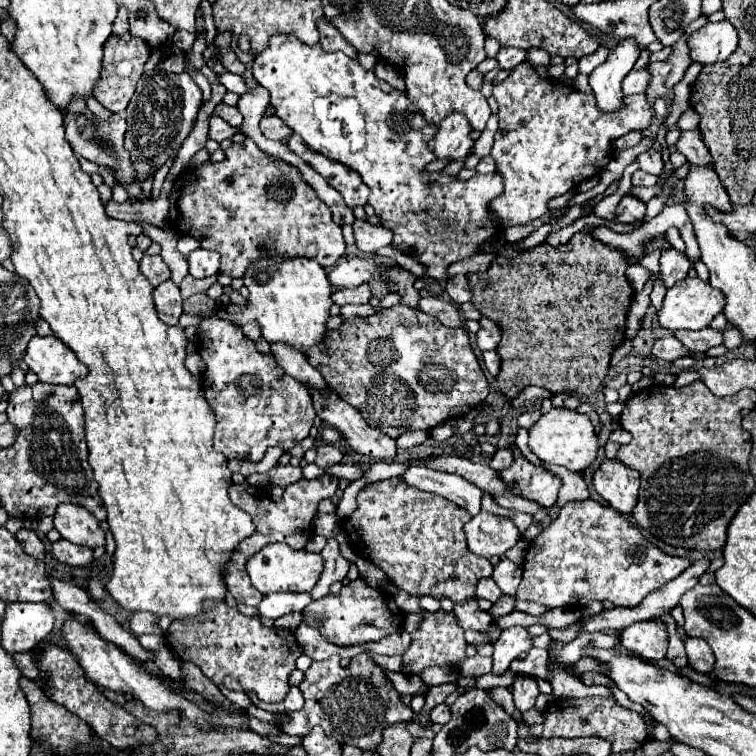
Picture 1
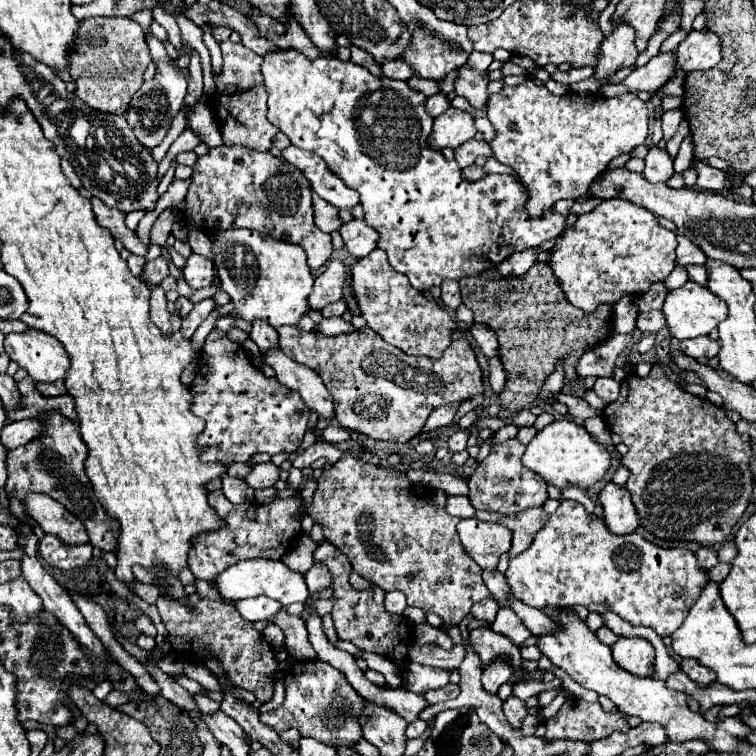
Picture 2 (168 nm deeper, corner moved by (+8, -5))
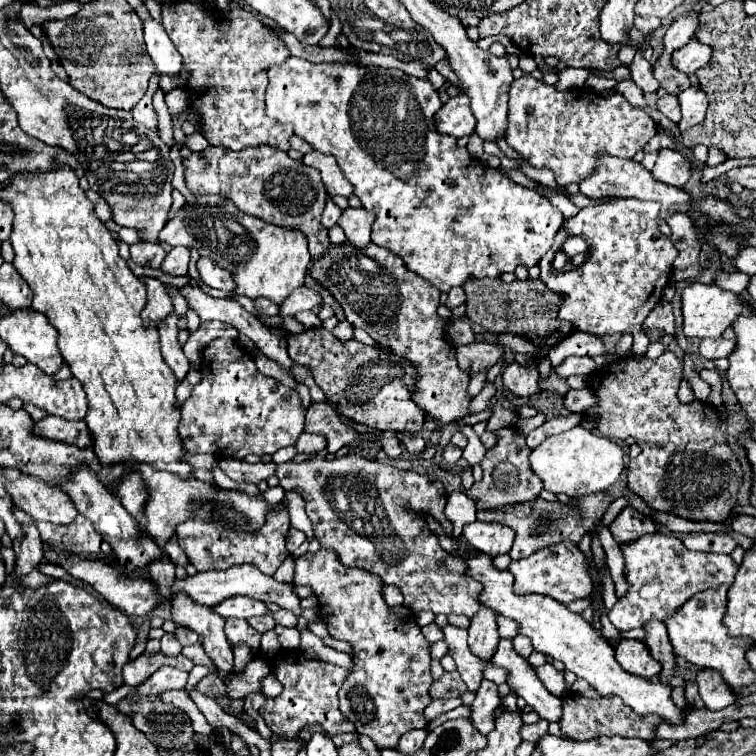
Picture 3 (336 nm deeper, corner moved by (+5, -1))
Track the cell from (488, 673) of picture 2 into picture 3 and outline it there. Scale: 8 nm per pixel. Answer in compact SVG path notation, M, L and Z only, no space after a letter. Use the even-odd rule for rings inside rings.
M484 679L476 699L472 703L472 723L476 725L476 729L480 729L480 733L488 735L492 731L492 711L500 705L500 695L498 695L498 685L494 681Z

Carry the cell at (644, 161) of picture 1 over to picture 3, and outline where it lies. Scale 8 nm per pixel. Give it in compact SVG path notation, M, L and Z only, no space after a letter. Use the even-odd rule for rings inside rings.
M660 149L652 175L662 183L684 187L684 183L690 179L690 169L692 169L690 157L684 157L674 149Z

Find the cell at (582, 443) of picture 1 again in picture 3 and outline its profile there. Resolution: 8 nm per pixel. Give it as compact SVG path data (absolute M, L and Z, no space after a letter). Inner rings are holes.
M576 425L570 431L548 437L536 449L530 451L532 471L542 479L544 489L552 493L566 493L568 497L582 497L588 493L604 491L610 487L624 469L624 451L622 447L608 439L598 437L592 431Z

